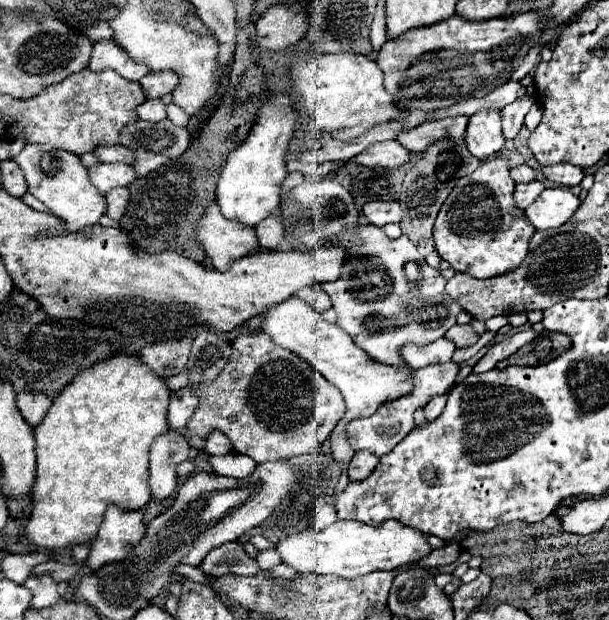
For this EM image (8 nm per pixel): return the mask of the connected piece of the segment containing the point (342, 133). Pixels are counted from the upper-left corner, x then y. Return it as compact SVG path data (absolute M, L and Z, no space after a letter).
M353 52L313 54L307 60L297 60L293 64L291 76L303 108L313 118L315 126L339 140L353 140L377 124L395 120L405 122L401 132L413 130L415 126L427 122L427 112L399 110L399 106L395 106L395 98L391 98L383 86L383 72L369 56Z

